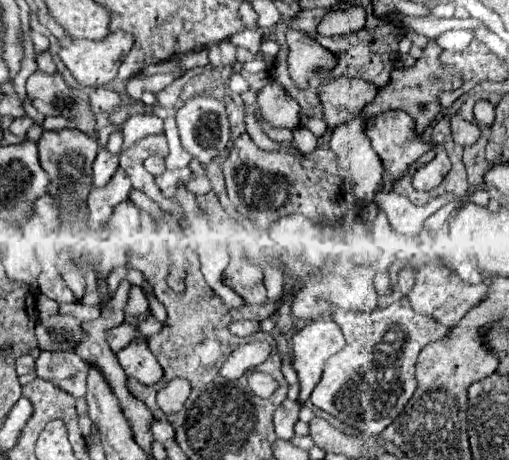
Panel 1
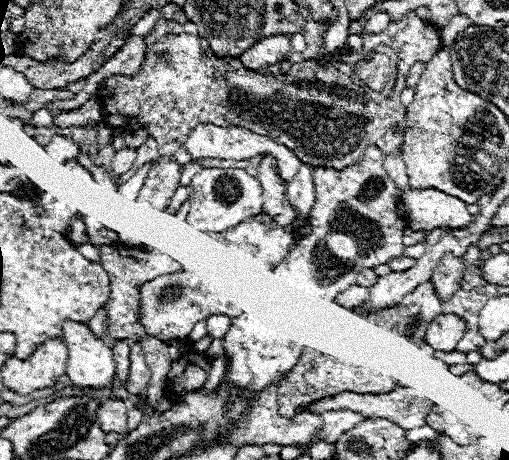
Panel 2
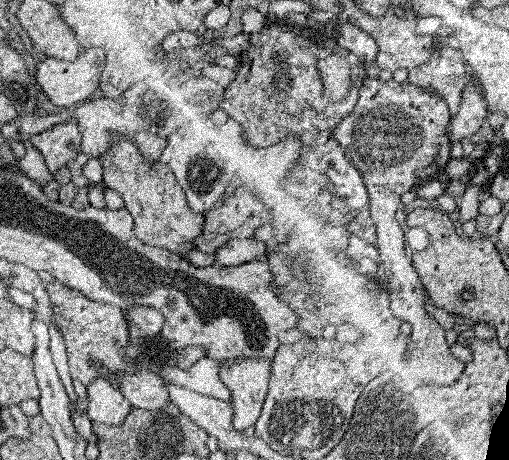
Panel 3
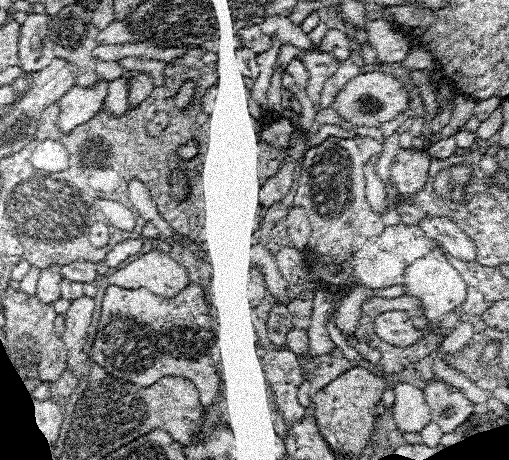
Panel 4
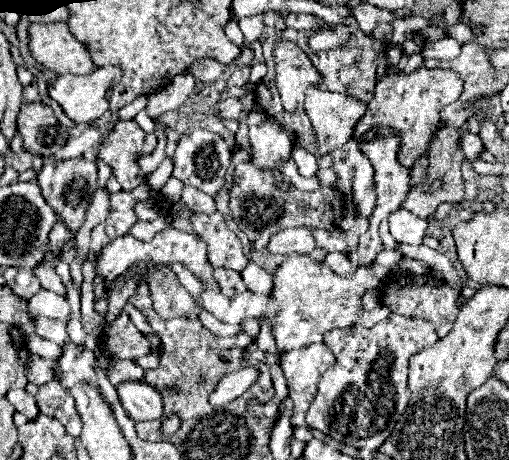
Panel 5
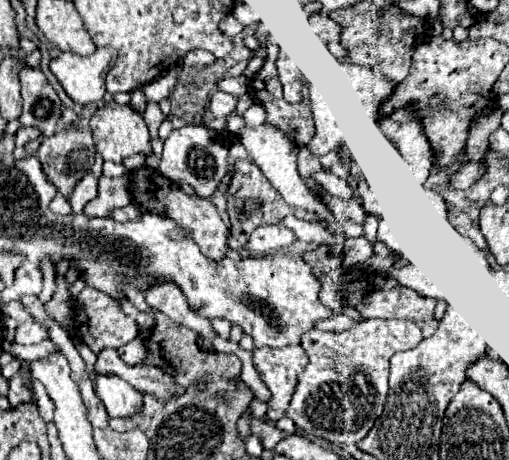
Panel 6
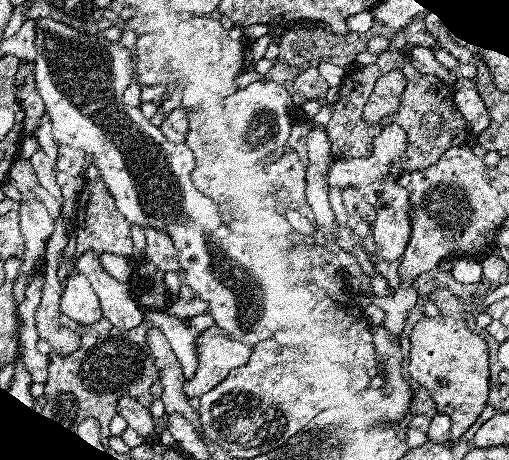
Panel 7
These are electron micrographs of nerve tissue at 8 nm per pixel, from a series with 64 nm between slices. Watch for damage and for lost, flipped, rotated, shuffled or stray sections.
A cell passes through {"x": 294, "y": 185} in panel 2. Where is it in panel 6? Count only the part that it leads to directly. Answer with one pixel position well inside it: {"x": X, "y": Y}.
{"x": 265, "y": 239}

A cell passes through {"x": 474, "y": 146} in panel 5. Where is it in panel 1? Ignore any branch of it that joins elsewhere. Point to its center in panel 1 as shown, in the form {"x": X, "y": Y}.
{"x": 465, "y": 133}

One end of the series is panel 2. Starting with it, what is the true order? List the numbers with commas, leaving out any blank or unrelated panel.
2, 3, 7, 6, 5, 1, 4

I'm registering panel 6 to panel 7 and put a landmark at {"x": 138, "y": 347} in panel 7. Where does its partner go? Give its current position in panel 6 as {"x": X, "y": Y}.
{"x": 198, "y": 412}

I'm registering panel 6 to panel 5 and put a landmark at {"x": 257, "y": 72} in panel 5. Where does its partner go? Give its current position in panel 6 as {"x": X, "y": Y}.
{"x": 258, "y": 64}

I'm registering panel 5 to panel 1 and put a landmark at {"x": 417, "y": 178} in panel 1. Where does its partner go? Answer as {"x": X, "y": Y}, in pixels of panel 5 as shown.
{"x": 417, "y": 189}

